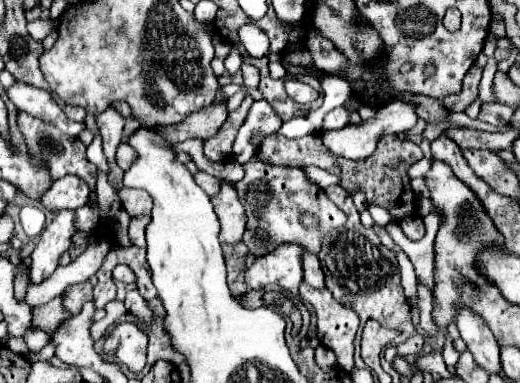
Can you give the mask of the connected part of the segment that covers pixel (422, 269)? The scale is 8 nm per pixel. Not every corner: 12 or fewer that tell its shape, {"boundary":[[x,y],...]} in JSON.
{"boundary":[[423,218],[426,235],[418,242],[396,224],[386,226],[408,254],[418,280],[434,292],[434,238],[438,218]]}

